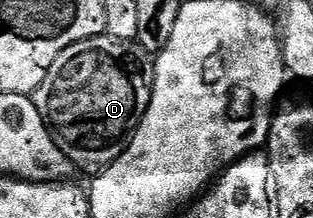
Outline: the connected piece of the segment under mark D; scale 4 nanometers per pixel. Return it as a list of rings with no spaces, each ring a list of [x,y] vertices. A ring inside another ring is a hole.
[[[105,34],[68,46],[46,71],[44,82],[32,94],[44,126],[56,146],[74,165],[78,156],[124,154],[150,105],[154,89],[154,60],[137,43],[114,40]]]

